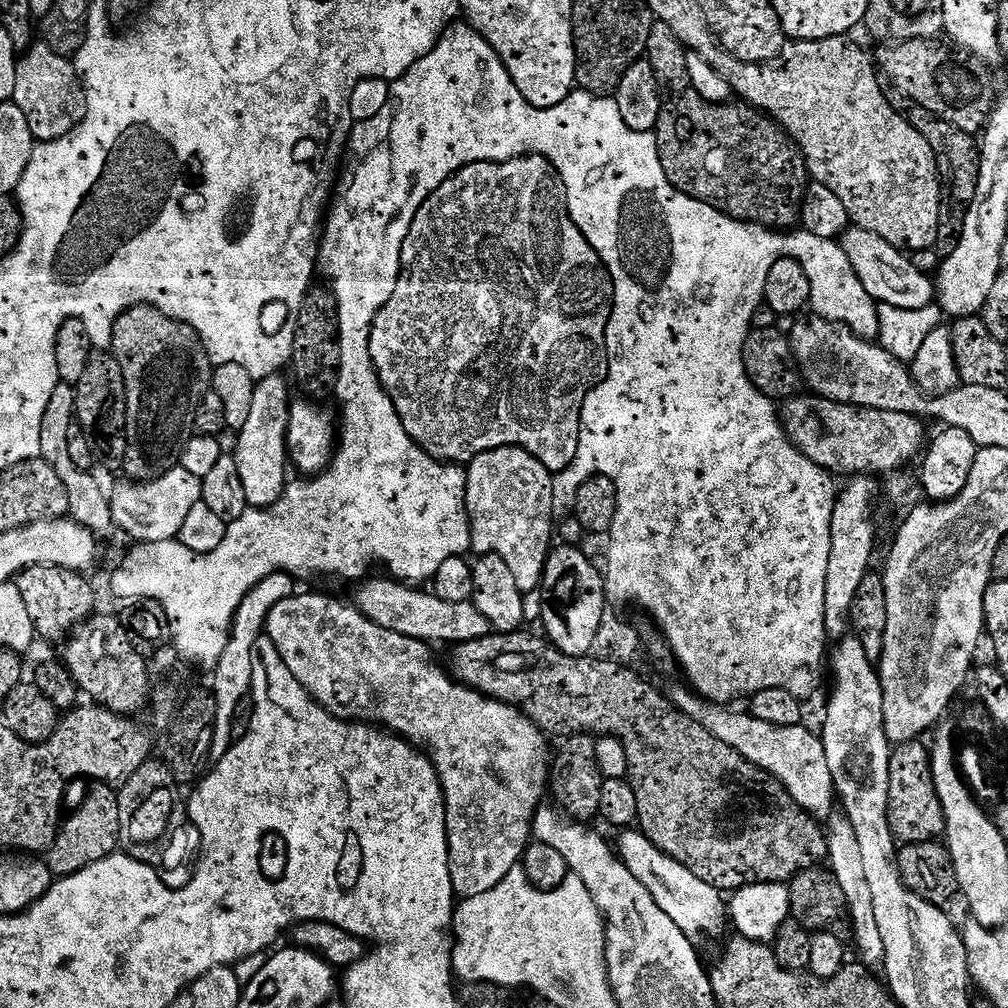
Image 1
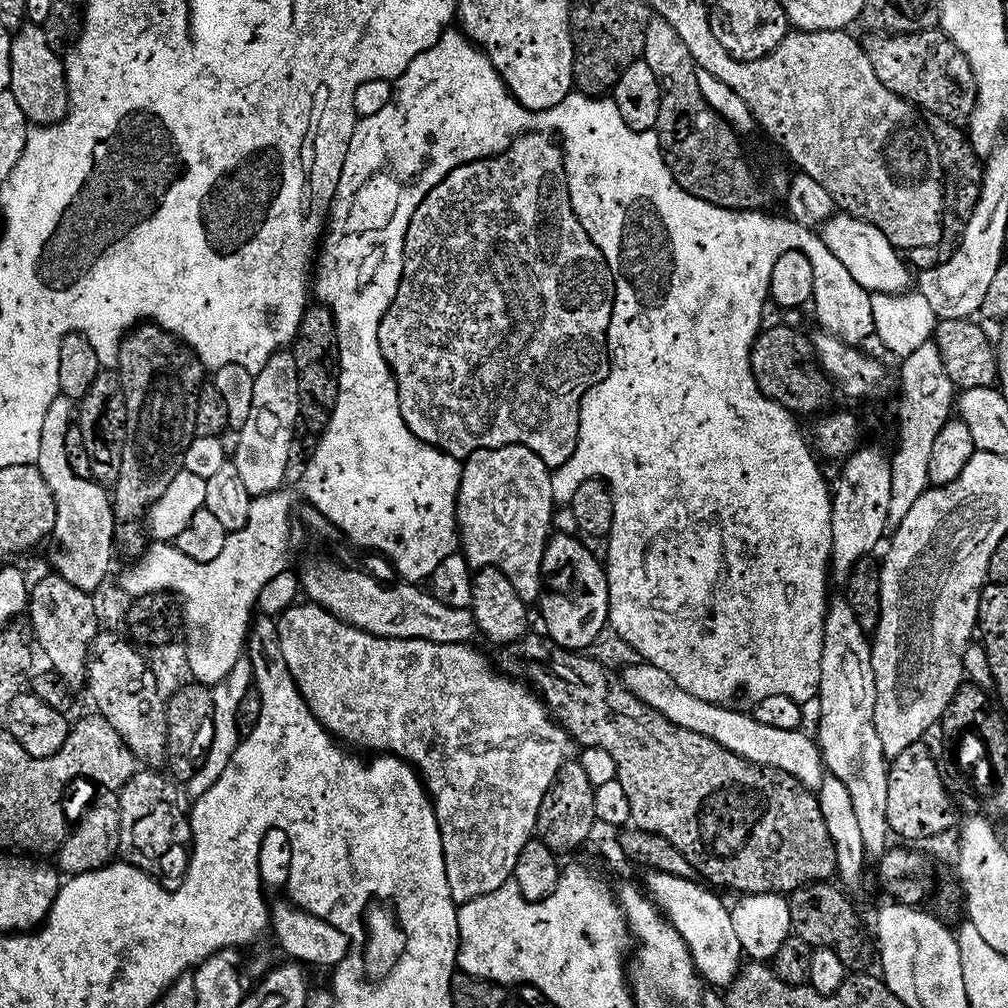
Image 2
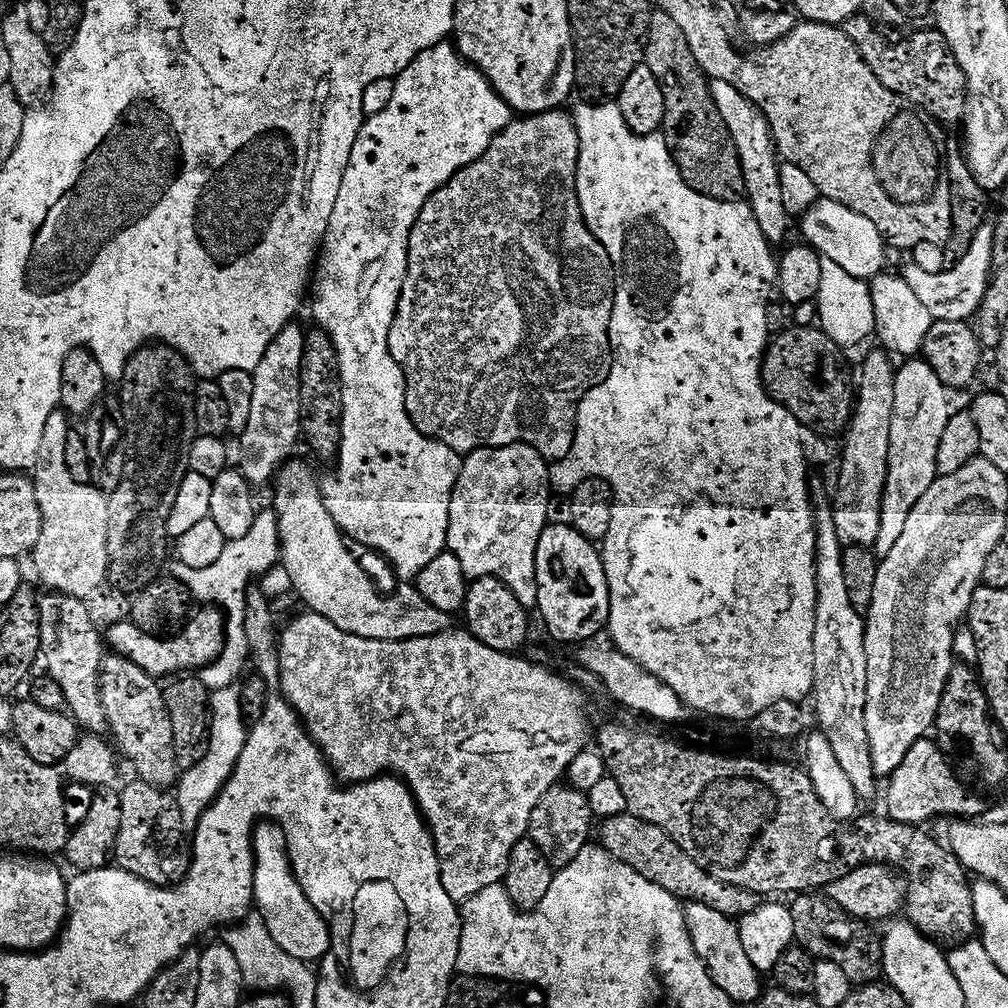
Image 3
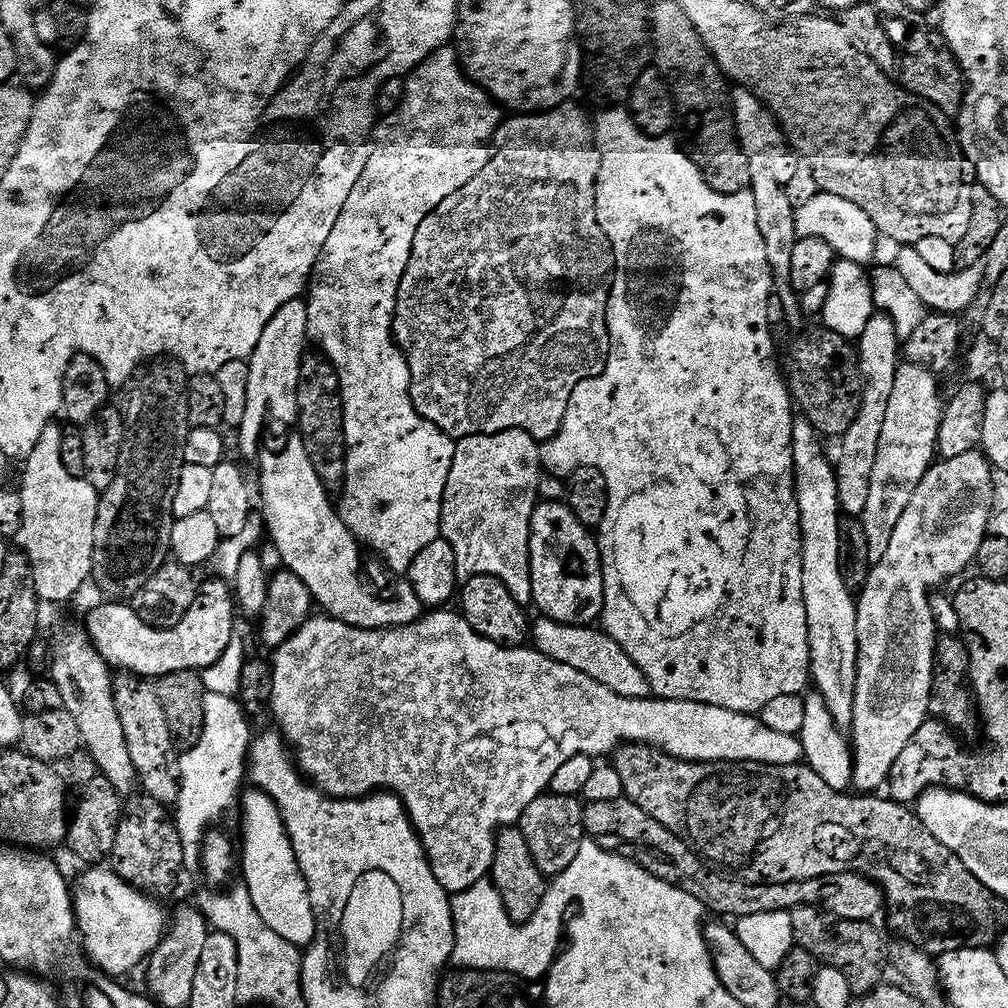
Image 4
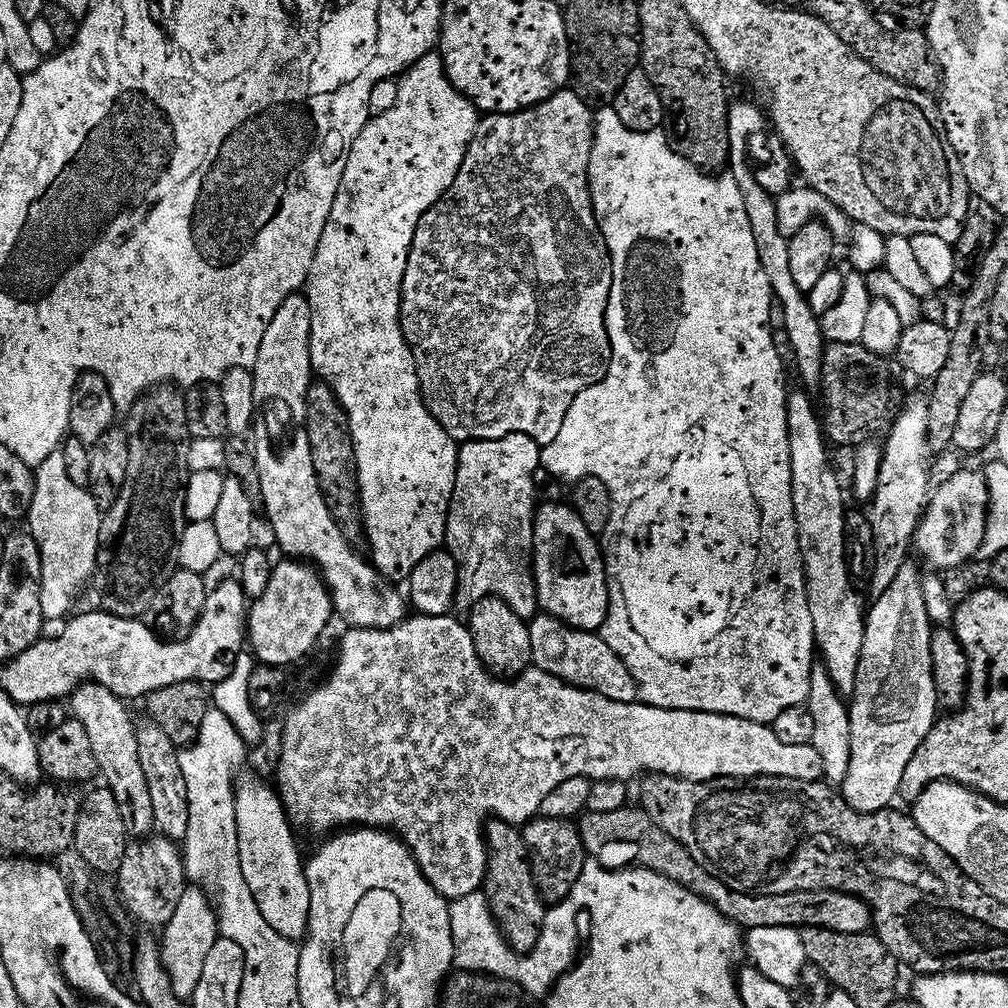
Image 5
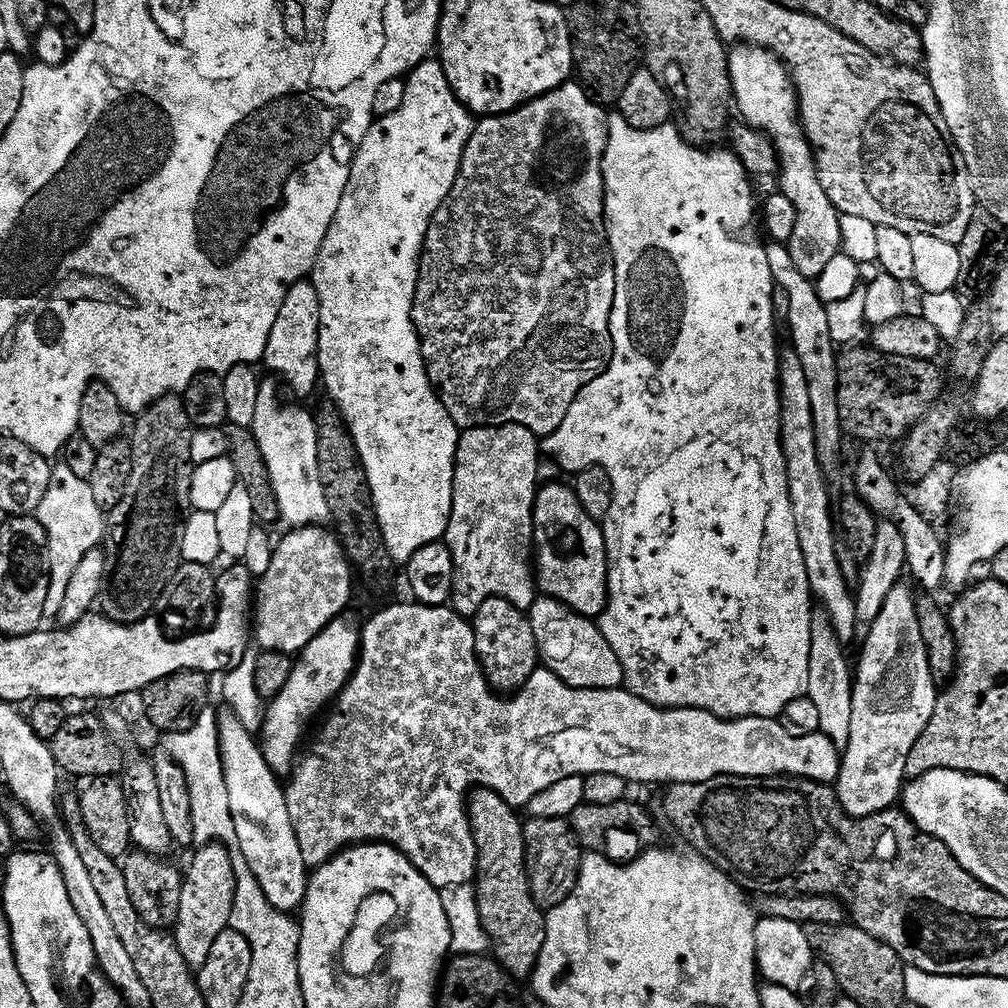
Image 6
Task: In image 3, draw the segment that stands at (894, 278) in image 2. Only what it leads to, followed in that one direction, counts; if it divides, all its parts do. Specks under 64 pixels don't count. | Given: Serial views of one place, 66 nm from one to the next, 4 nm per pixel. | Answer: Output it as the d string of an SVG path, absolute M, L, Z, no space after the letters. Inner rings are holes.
M819 197L816 204L799 217L798 224L801 234L804 235L803 243L818 252L824 260L837 263L848 274L871 280L883 273L888 246L876 225L866 216L832 199Z

